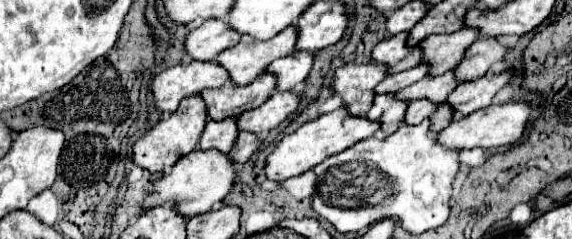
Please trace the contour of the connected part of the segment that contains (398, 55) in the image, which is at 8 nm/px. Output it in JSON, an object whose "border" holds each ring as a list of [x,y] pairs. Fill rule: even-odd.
{"border":[[[395,34],[373,48],[373,60],[389,66],[389,74],[413,68],[421,62],[421,48],[407,44],[409,34]]]}

